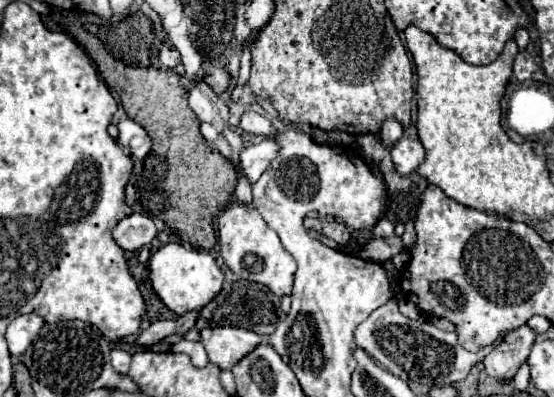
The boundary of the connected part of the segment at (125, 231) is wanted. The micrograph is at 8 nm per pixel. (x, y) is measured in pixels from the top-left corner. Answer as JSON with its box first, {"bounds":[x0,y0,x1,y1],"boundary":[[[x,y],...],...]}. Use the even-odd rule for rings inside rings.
{"bounds":[112,213,158,251],"boundary":[[[132,213],[118,221],[118,225],[112,231],[112,237],[116,245],[124,251],[138,251],[144,245],[150,245],[156,237],[158,229],[154,221],[148,215]]]}

